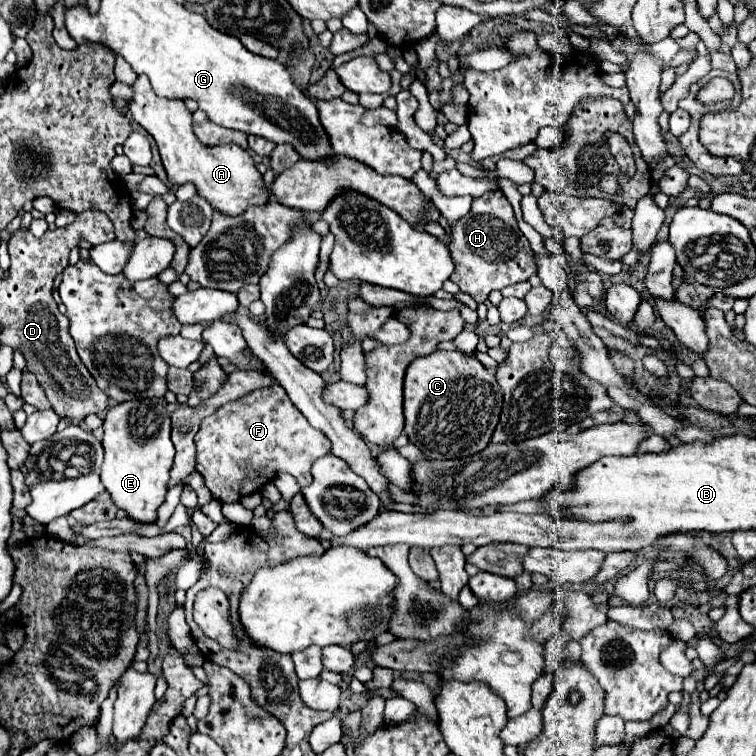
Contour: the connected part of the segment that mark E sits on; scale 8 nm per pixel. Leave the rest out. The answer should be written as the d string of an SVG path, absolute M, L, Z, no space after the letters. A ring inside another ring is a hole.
M157 399L117 403L107 411L103 427L105 459L101 465L101 483L105 491L131 521L157 523L157 509L165 503L169 469L175 457L167 409Z

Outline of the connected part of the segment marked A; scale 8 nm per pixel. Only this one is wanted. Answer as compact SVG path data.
M139 75L137 83L133 85L133 93L135 95L129 103L129 111L133 119L157 141L161 161L171 183L193 183L197 195L223 215L241 215L245 209L265 205L271 199L271 191L263 183L263 175L255 169L255 163L245 149L237 145L199 147L199 141L191 131L191 111L183 101L157 97L147 75Z

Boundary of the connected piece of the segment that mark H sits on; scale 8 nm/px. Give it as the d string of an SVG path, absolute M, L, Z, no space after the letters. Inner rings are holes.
M489 191L473 199L471 211L451 227L449 235L449 249L455 261L455 273L451 275L451 281L459 285L459 291L471 295L477 303L487 301L491 291L527 281L537 273L529 241L519 231L511 203L501 191Z

